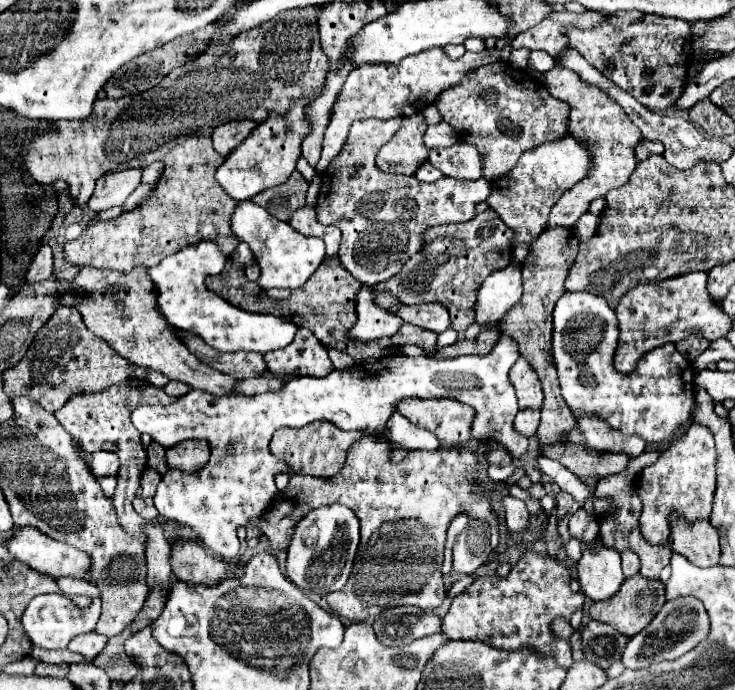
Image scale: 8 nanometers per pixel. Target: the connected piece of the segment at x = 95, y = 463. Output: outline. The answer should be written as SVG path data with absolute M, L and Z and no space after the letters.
M94 452L90 458L90 470L96 478L116 476L120 470L118 456L114 452Z

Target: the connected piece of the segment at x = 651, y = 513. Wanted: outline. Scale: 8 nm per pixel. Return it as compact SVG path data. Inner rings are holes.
M692 422L690 428L670 442L670 446L660 454L656 464L646 466L636 482L636 492L644 504L644 512L640 516L642 536L650 544L666 544L668 542L668 516L678 512L688 520L708 518L712 512L712 498L716 490L716 452L712 432L700 424Z

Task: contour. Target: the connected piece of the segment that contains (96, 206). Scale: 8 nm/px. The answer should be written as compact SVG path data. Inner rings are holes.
M136 168L100 176L96 180L92 198L88 200L88 208L94 212L102 212L106 208L122 206L124 200L138 188L140 180L142 180L142 170Z

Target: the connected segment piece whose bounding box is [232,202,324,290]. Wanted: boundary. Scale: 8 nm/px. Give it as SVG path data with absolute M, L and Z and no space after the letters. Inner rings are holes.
M240 202L234 216L232 216L232 232L250 246L250 250L256 256L256 262L260 264L260 280L258 284L268 288L300 288L320 266L324 260L324 242L320 238L308 238L292 230L288 222L280 222L274 216L270 216L264 208L252 204L252 202Z

